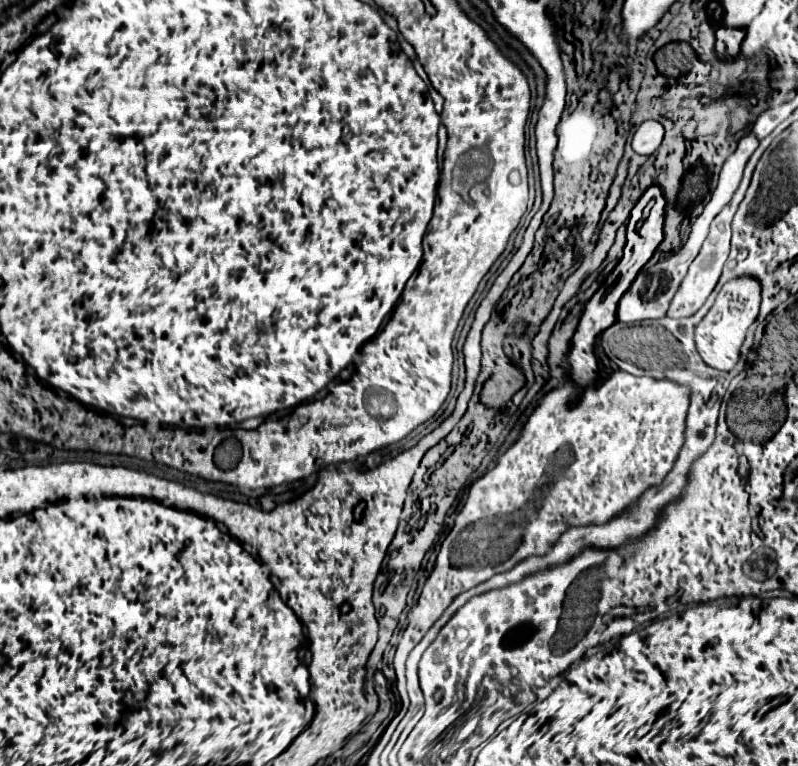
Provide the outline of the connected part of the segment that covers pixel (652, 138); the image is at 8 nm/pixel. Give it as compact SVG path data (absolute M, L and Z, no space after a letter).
M649 120L637 128L631 146L637 154L651 156L661 146L661 140L663 140L663 126L657 120Z

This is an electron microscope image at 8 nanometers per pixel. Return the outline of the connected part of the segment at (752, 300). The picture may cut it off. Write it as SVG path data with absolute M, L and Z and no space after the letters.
M749 276L731 280L721 288L715 304L695 328L695 346L705 364L717 370L731 370L737 364L745 332L757 318L759 300L761 300L761 284Z

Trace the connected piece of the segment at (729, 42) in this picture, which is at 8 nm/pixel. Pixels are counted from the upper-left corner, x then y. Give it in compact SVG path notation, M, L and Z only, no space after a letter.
M719 28L715 32L717 44L715 50L721 58L735 58L741 50L741 40L745 38L745 28Z

